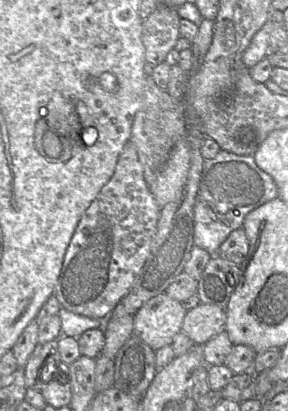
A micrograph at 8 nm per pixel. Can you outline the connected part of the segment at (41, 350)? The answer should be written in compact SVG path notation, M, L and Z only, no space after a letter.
M57 340L38 343L24 367L26 388L40 391L46 384L41 378L41 373L46 371L46 368L53 371L55 365L61 368L62 364Z

